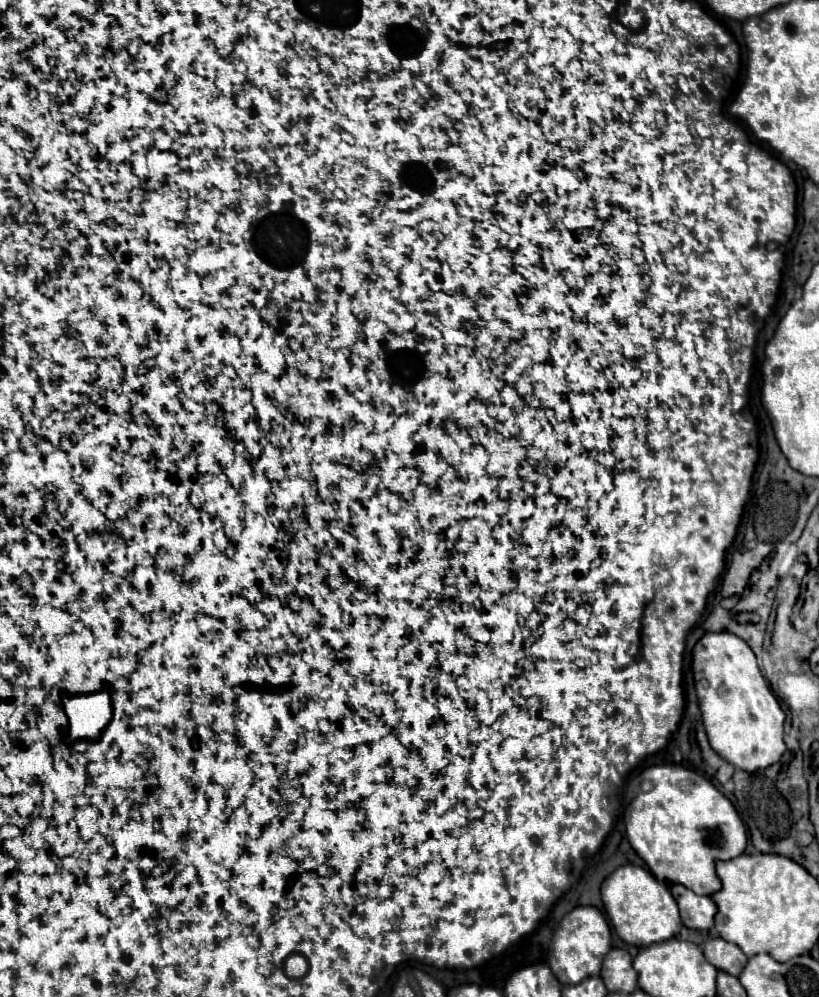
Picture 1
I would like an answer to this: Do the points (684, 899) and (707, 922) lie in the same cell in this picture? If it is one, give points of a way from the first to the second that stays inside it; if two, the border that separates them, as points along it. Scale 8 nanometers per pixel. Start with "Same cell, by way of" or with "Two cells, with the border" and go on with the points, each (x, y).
Same cell, by way of (695, 911)

